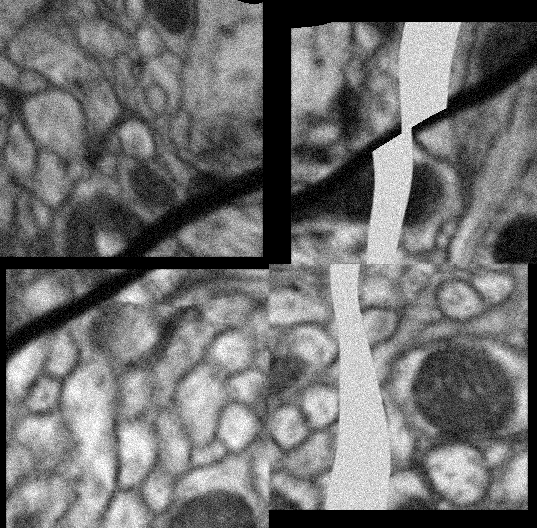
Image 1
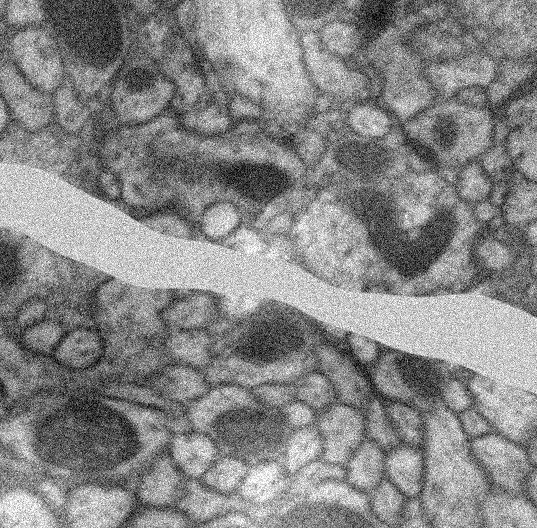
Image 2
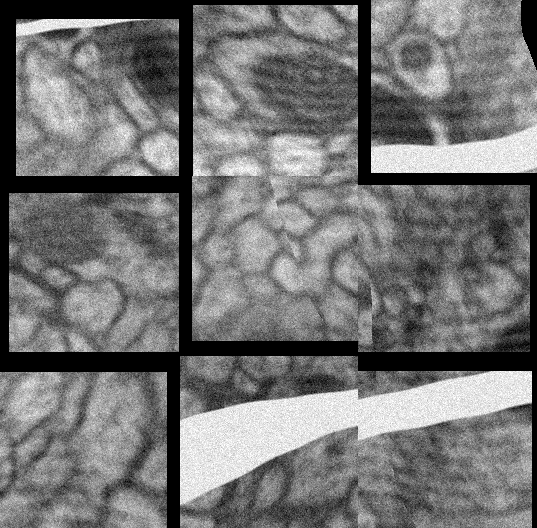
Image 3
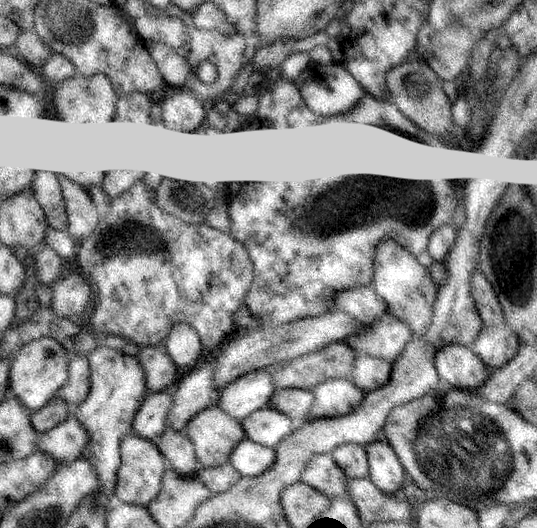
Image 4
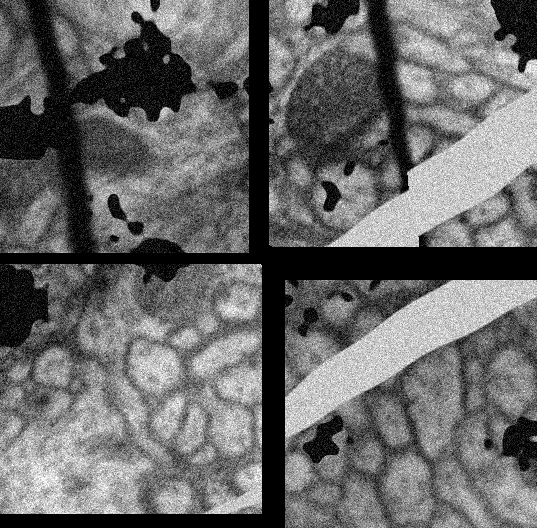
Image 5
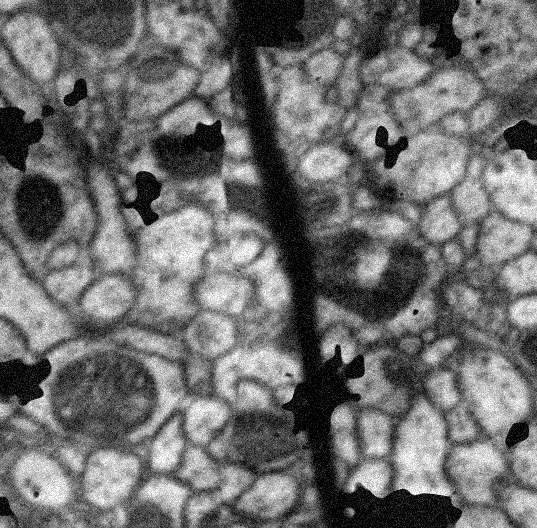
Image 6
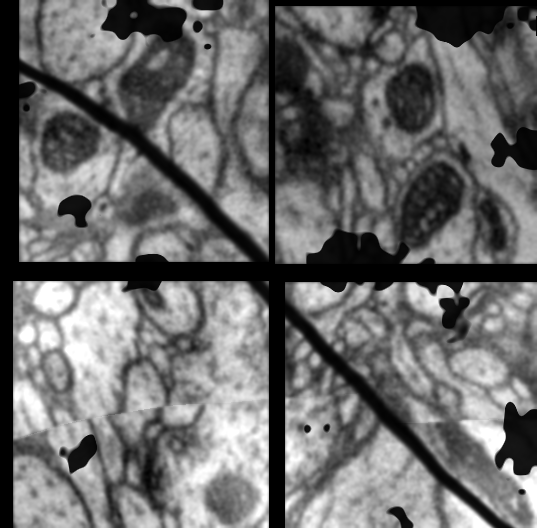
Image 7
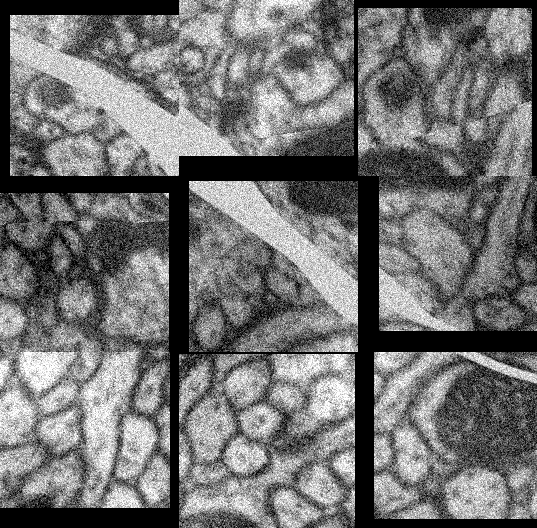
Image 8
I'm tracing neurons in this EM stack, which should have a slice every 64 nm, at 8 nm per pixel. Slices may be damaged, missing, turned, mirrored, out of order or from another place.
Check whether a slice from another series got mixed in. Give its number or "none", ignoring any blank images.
7

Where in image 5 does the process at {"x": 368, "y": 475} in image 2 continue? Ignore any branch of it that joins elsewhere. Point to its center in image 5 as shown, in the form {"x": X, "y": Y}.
{"x": 366, "y": 455}

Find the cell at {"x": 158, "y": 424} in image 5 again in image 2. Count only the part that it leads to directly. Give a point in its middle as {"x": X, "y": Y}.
{"x": 472, "y": 185}

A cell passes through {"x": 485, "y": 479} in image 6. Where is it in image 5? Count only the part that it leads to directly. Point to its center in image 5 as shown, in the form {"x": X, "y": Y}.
{"x": 472, "y": 444}

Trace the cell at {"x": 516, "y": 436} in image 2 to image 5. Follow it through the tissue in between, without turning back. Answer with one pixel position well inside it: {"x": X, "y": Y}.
{"x": 508, "y": 379}

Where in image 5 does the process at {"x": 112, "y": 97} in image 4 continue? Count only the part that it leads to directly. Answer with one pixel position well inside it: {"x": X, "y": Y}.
{"x": 152, "y": 367}

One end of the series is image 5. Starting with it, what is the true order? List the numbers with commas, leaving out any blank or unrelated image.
5, 3, 4, 8, 1, 6, 2

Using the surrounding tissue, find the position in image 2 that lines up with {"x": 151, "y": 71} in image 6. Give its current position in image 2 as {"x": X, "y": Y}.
{"x": 134, "y": 82}

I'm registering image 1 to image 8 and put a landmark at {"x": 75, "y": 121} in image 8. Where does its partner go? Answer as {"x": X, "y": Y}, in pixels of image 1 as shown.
{"x": 55, "y": 72}

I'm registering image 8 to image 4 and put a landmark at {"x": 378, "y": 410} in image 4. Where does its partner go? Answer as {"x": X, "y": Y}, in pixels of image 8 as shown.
{"x": 409, "y": 387}

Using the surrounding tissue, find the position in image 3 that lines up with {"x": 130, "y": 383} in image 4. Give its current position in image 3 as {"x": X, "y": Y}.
{"x": 129, "y": 420}

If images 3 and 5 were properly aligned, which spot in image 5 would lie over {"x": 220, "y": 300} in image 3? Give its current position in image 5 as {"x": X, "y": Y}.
{"x": 365, "y": 518}

